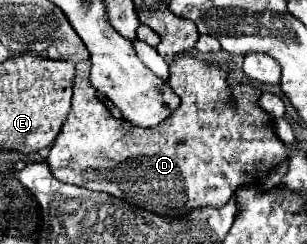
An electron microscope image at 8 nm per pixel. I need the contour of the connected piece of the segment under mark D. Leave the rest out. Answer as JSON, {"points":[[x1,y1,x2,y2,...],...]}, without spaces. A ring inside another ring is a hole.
{"points":[[194,56,176,58,170,64,170,86,180,94,182,104,162,124,138,128,126,120,116,120,110,114,96,98,96,90,90,84,90,60,78,62,72,108,46,158,50,172,60,182,112,194,158,216,186,216,190,210,206,206,220,208,240,186,262,186,260,180,286,160,290,148,276,138,274,122,256,106,260,90,250,84,228,86,226,74,228,70,218,62,206,62],[228,98,234,98,236,104,228,106]]}

